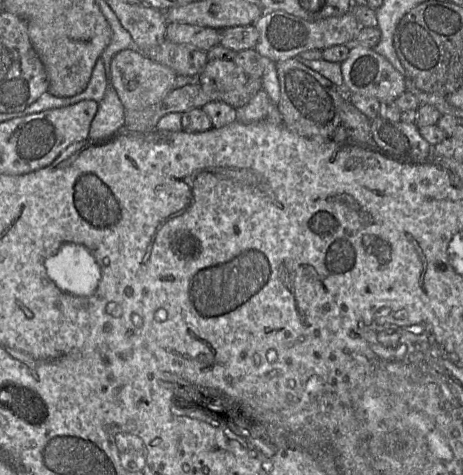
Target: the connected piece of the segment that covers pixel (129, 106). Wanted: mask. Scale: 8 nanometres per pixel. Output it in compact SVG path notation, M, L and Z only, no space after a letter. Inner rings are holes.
M134 47L116 53L110 64L110 84L124 110L142 110L158 103L174 89L176 77L172 69L149 59Z

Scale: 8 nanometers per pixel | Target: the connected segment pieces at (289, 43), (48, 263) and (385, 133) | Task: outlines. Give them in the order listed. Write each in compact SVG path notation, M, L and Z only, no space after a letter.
M353 8L346 14L320 20L306 20L283 10L264 12L254 22L254 26L259 32L255 50L274 63L296 58L307 50L323 50L341 44L352 45L355 43L355 38L361 28L353 13Z
M62 245L44 262L48 277L61 291L66 290L66 286L90 286L90 294L93 294L97 288L101 278L99 268L82 246Z
M377 117L371 122L374 149L410 163L423 163L432 158L431 146L414 123L393 122Z

